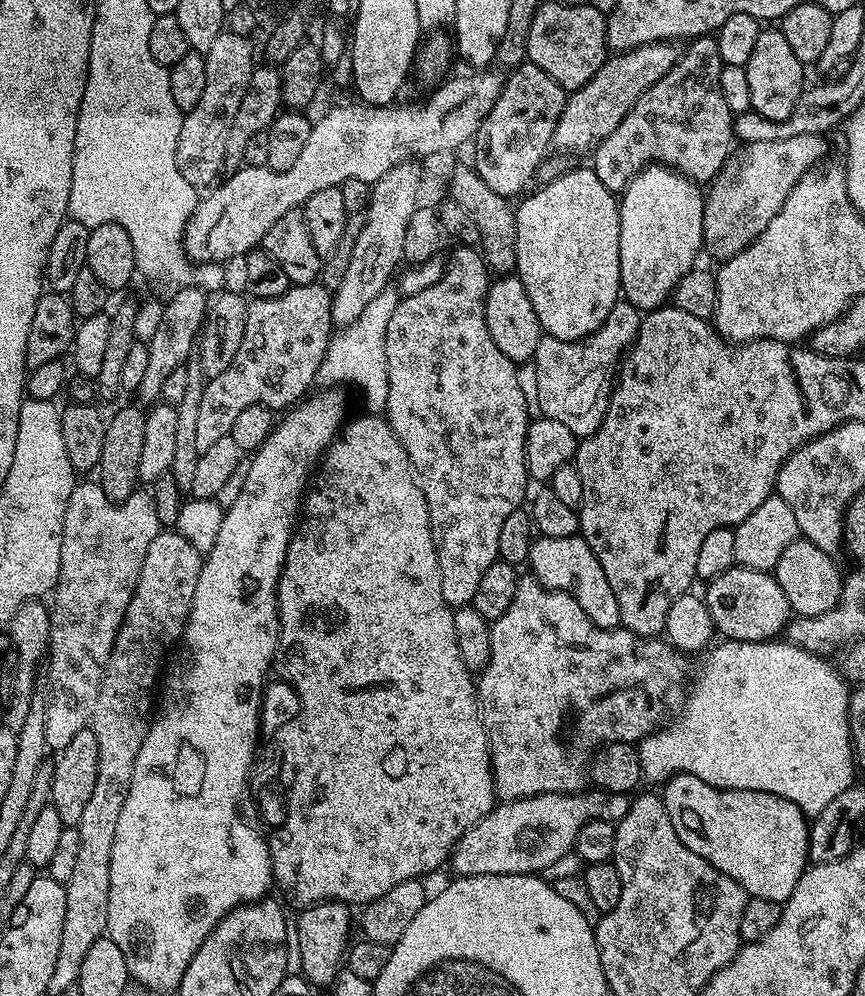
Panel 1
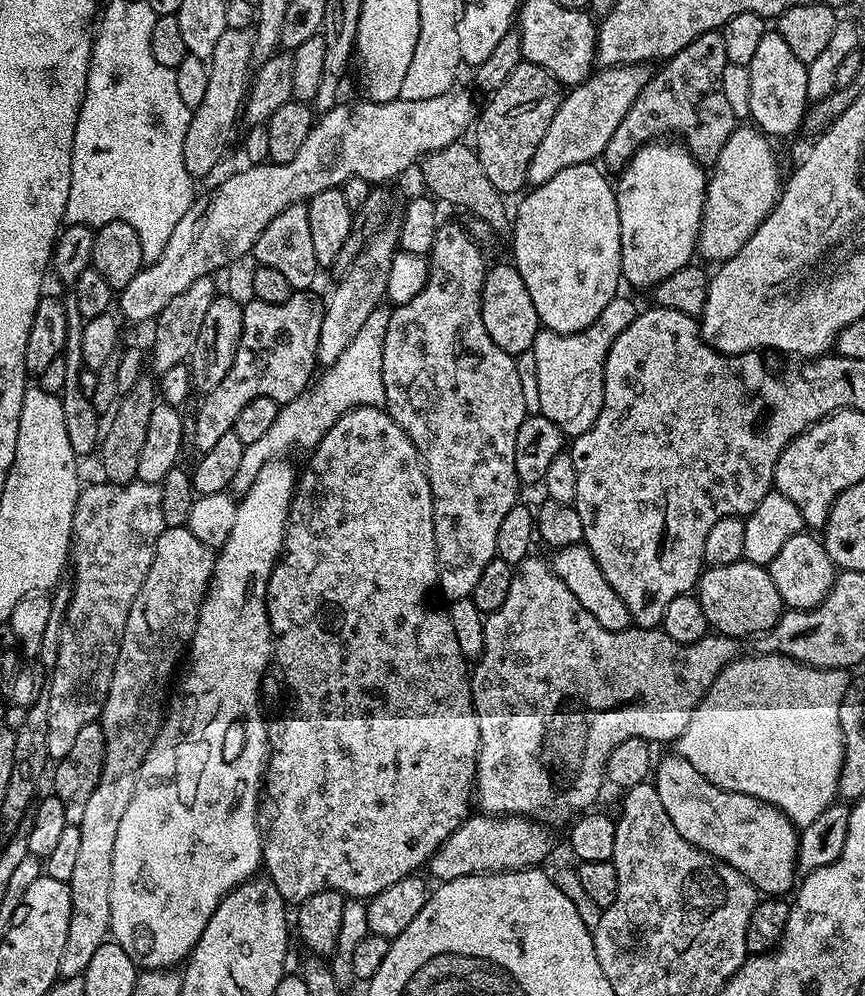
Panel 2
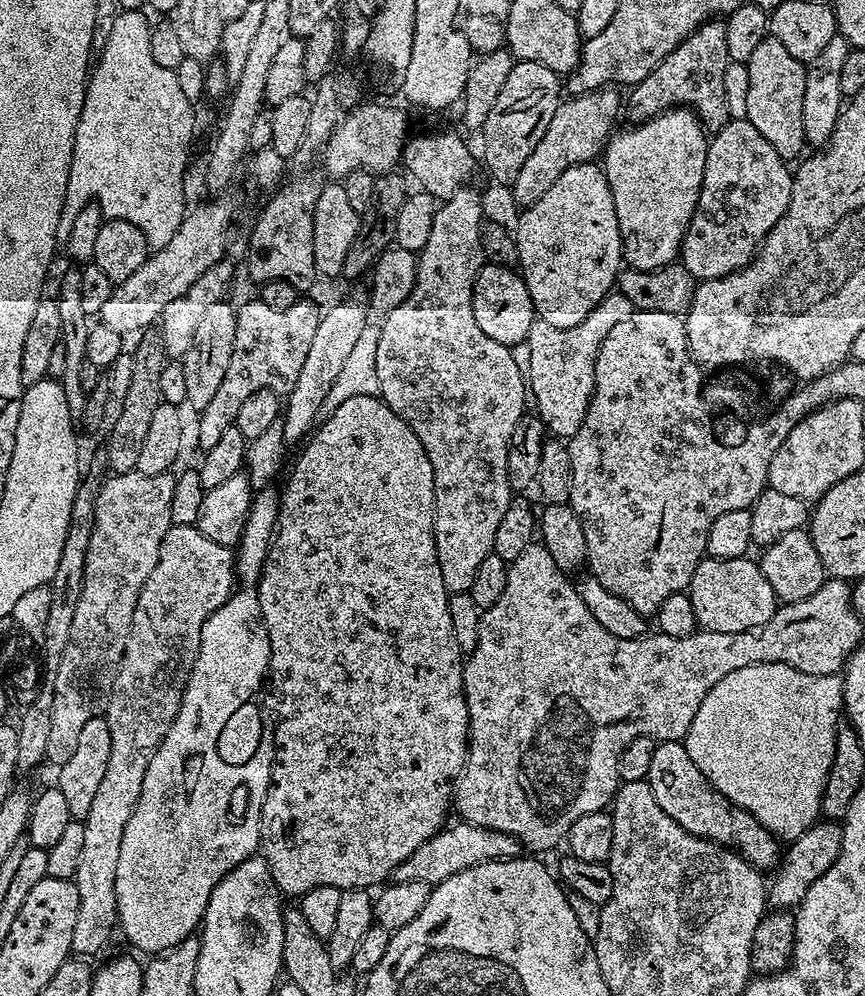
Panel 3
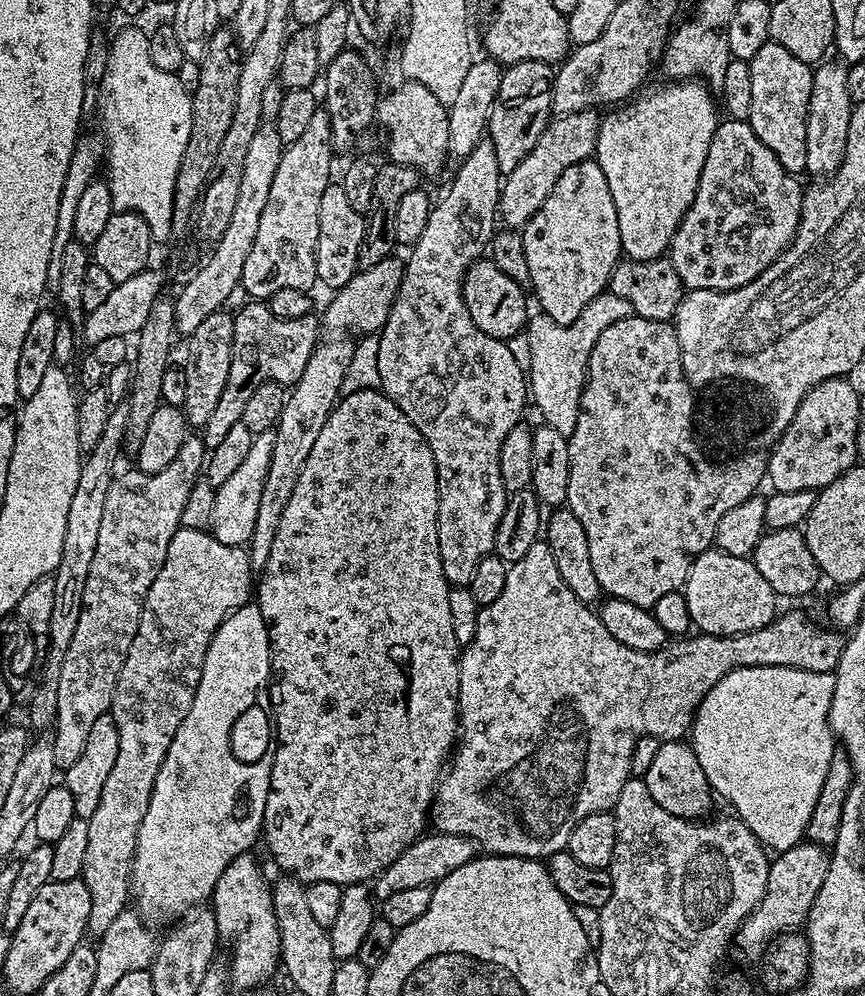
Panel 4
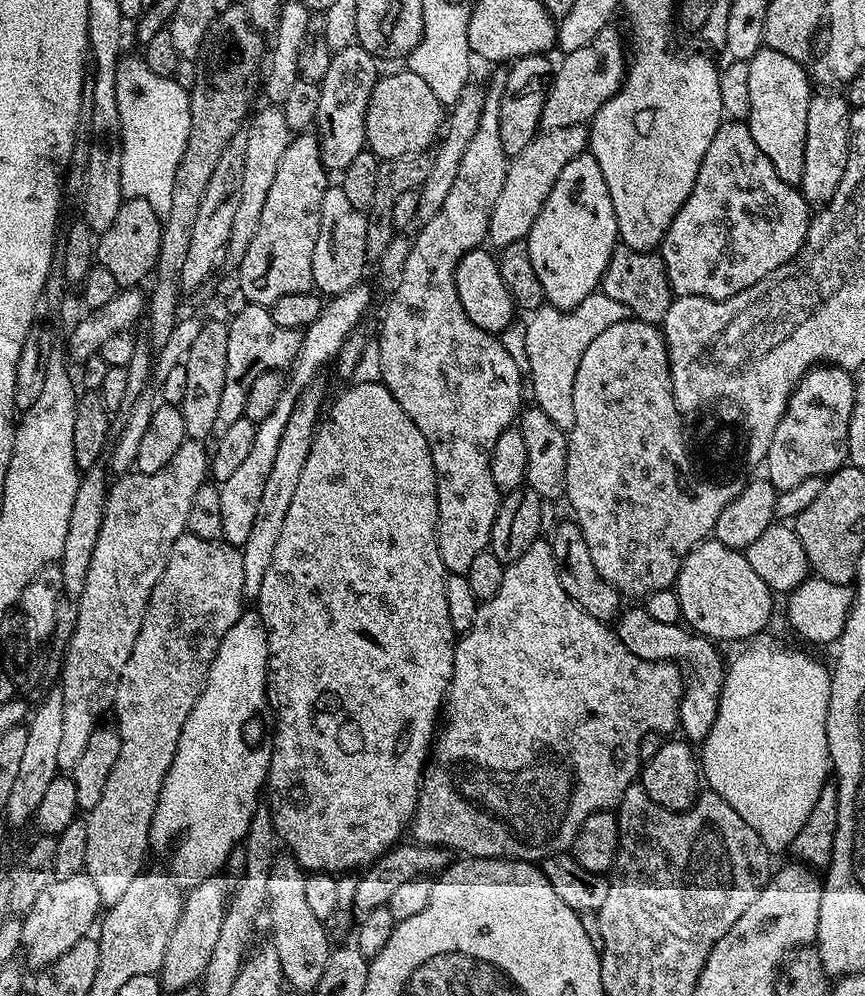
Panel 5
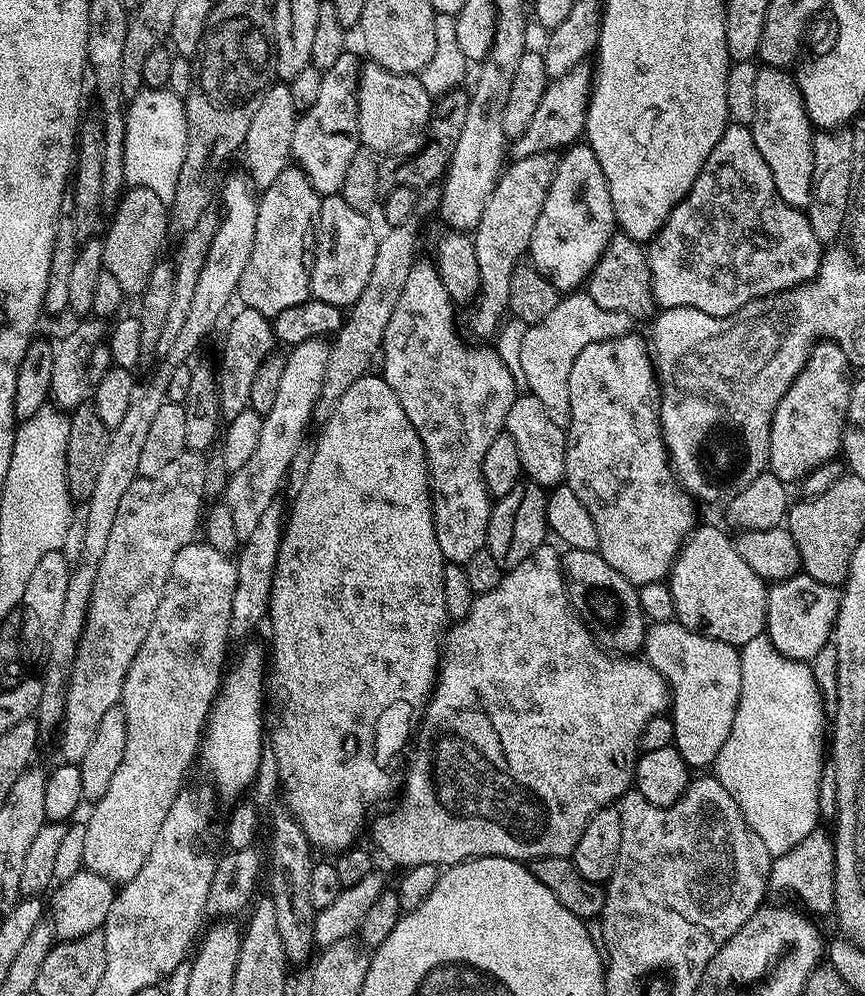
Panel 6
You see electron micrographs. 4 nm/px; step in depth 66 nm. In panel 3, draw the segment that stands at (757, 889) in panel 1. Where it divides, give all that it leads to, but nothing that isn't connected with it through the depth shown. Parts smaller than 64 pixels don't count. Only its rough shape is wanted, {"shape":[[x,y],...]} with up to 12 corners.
{"shape":[[681,741],[647,782],[682,830],[777,867],[777,837],[732,804]]}

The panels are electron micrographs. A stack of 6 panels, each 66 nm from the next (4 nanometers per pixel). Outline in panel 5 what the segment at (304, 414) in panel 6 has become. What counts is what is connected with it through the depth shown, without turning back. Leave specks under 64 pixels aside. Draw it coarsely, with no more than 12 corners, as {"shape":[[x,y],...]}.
{"shape":[[364,282],[331,297],[303,329],[274,414],[219,485],[223,543],[250,538],[282,430],[372,304]]}

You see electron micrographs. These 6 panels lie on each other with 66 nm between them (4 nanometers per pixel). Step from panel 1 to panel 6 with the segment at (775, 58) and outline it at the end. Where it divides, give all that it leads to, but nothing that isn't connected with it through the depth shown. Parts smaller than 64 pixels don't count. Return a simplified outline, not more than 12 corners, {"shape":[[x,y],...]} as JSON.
{"shape":[[761,67],[754,146],[784,201],[813,199],[814,125],[795,75]]}

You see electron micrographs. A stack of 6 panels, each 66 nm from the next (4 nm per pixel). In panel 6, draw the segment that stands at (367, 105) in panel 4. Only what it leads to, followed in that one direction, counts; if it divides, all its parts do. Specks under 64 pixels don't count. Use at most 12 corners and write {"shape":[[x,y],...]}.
{"shape":[[345,50],[296,122],[292,157],[321,197],[362,147],[362,60]]}

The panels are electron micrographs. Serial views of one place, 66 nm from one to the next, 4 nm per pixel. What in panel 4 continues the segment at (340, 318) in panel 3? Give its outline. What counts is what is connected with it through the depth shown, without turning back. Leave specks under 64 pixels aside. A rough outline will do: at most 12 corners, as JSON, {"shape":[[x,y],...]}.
{"shape":[[321,339],[287,393],[246,545],[262,570],[356,344]]}

